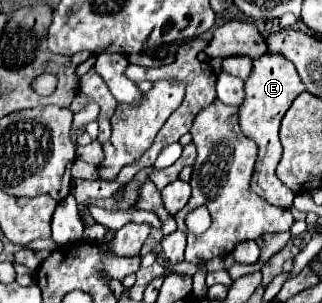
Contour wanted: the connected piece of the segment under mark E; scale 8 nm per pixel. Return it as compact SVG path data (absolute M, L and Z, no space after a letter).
M264 55L258 61L254 61L254 71L246 81L246 99L244 99L244 105L238 109L242 135L252 139L258 147L258 159L256 159L256 167L254 167L250 187L262 199L272 199L272 205L278 205L278 207L284 207L284 209L292 207L294 193L284 183L280 183L280 179L274 175L274 169L276 169L276 165L282 157L278 127L280 127L280 121L282 121L284 113L292 105L292 101L304 89L306 87L298 77L296 67L288 59L284 59L280 55Z

